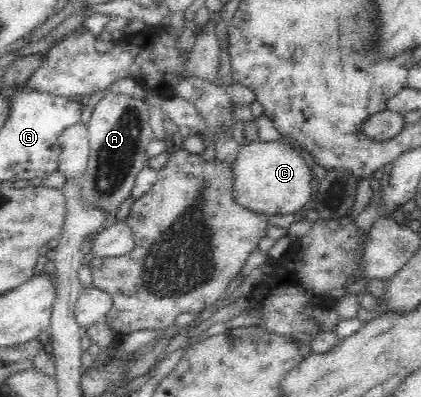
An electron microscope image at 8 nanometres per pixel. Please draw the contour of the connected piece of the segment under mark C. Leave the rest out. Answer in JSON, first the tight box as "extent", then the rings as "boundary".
{"extent":[232,141,313,215],"boundary":[[[277,141],[248,142],[239,147],[232,164],[234,200],[246,209],[269,215],[294,214],[312,197],[313,173],[295,148]]]}

